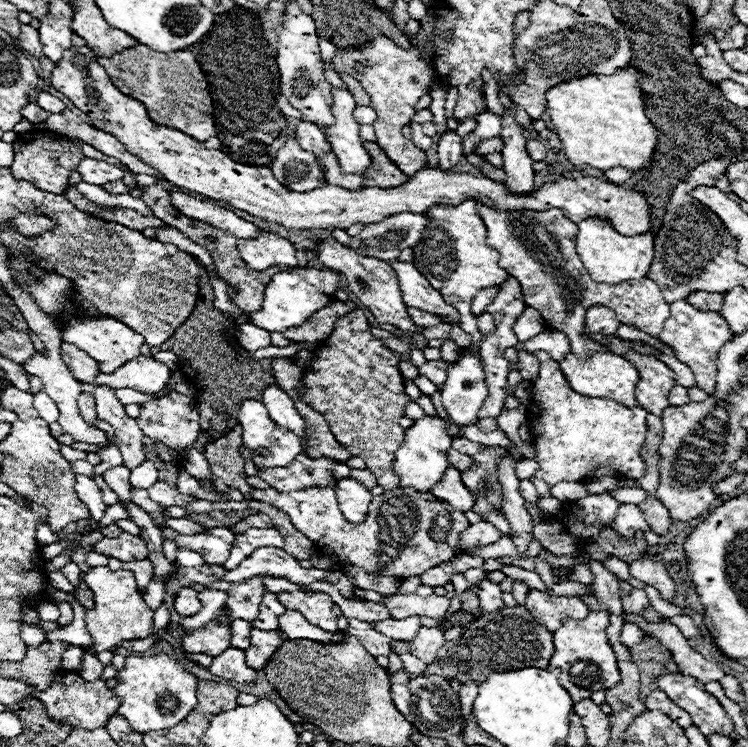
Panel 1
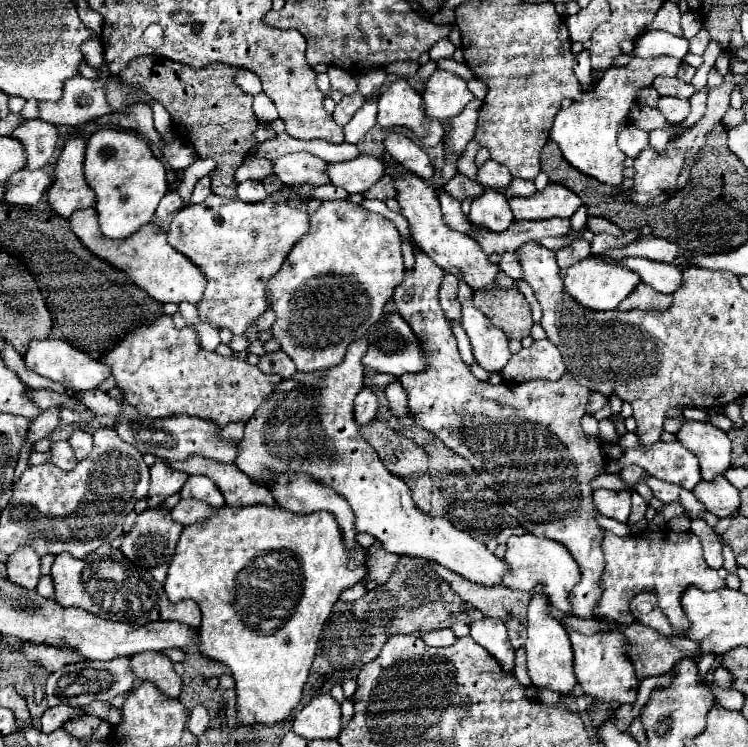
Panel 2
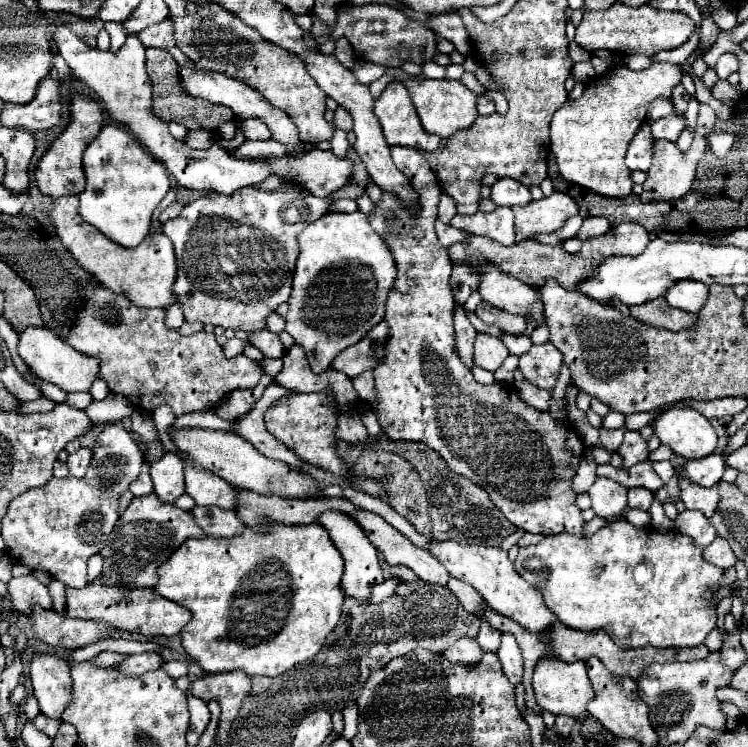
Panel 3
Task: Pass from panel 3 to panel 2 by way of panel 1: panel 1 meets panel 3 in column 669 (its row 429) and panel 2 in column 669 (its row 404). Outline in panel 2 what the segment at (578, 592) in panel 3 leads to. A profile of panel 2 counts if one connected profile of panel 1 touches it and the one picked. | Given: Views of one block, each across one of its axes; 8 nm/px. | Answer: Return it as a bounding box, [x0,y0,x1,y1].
[594,528,726,636]

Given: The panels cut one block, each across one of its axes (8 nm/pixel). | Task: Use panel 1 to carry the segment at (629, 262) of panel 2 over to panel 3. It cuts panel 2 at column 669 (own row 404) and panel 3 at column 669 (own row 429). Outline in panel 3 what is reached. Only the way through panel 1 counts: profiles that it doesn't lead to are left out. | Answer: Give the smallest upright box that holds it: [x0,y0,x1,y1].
[664,282,708,314]

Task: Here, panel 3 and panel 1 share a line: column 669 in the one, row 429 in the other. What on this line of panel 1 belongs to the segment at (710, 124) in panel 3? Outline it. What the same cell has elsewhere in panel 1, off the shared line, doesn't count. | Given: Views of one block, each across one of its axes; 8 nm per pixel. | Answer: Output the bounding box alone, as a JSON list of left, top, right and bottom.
[138,392,200,450]

